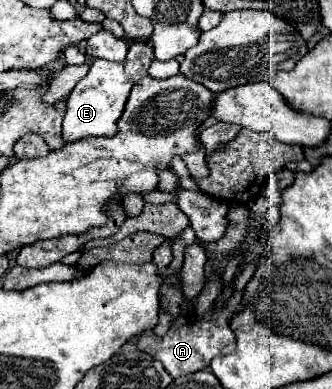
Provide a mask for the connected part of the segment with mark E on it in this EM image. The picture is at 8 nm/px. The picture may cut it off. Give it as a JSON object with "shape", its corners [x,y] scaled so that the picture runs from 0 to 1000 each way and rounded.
{"shape":[[[398,111],[380,157],[313,157],[283,152],[265,193],[229,213],[217,239],[199,254],[199,296],[187,316],[187,357],[193,368],[223,368],[259,352],[337,352],[349,347],[355,326],[349,311],[361,306],[373,270],[386,260],[392,229],[446,193],[446,172],[464,152],[464,131],[452,116]]]}

